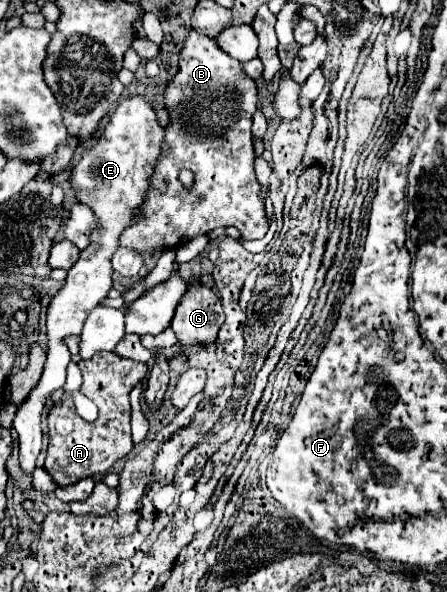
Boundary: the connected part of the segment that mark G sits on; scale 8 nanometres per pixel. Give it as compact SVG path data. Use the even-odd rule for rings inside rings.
M192 284L176 314L172 318L172 330L182 348L208 346L216 342L218 332L226 320L220 298L206 286Z

